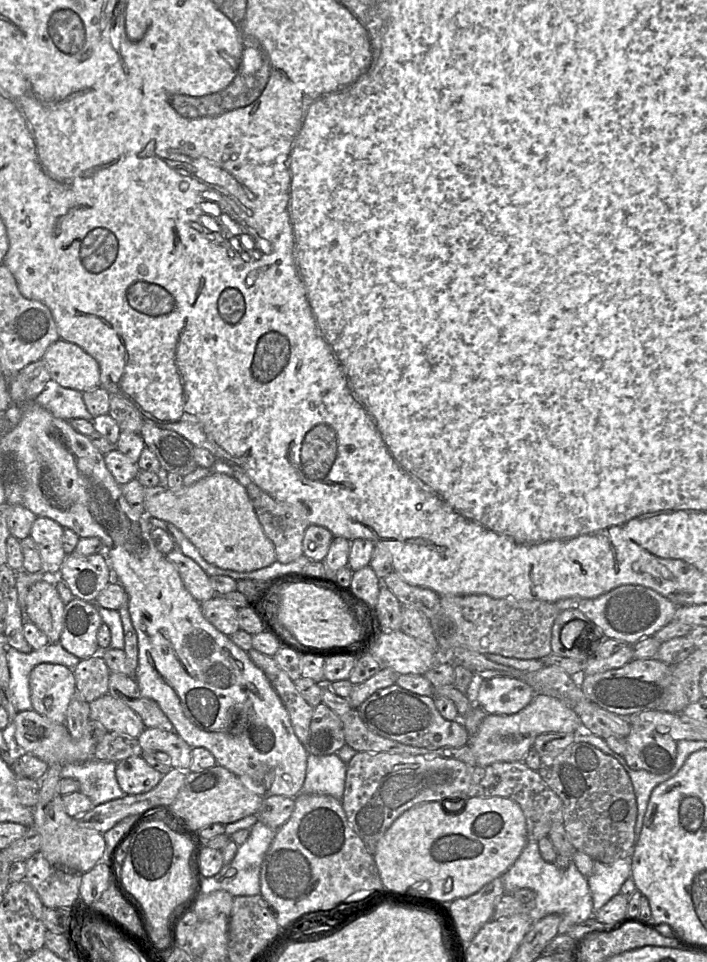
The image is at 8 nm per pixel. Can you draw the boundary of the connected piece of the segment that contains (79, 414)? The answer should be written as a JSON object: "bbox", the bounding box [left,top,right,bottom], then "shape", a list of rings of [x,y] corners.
{"bbox":[34,379,94,421],"shape":[[[52,379],[34,401],[55,417],[64,420],[82,418],[92,421],[94,418],[86,408],[82,392],[62,387]]]}

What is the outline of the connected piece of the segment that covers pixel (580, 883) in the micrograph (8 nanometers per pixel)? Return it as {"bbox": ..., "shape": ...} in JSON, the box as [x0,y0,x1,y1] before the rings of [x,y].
{"bbox":[502,841,593,934],"shape":[[[528,841],[517,860],[502,875],[504,893],[528,888],[535,893],[535,906],[529,911],[532,922],[549,914],[559,914],[562,918],[558,934],[565,934],[572,926],[582,923],[593,916],[593,899],[587,877],[582,875],[571,861],[566,869],[545,861],[540,854],[537,842]]]}

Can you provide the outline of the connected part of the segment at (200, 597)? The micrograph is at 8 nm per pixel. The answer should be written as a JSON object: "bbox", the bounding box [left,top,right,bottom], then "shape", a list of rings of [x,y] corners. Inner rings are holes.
{"bbox":[166,547,215,603],"shape":[[[175,547],[166,555],[166,558],[175,566],[184,586],[196,601],[202,603],[215,596],[211,577],[180,549]]]}

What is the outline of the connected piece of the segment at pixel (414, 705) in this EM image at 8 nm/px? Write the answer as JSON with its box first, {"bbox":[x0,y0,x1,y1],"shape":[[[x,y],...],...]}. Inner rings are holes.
{"bbox":[357,684,470,749],"shape":[[[394,684],[368,697],[357,712],[363,723],[374,733],[402,744],[437,749],[468,745],[470,735],[460,721],[444,719],[435,705],[435,697],[423,696]]]}

